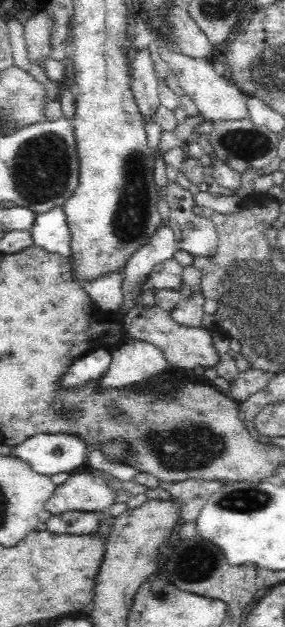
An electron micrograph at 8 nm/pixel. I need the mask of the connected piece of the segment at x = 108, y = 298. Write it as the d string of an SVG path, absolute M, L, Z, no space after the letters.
M114 267L95 277L78 279L82 287L94 297L98 307L104 311L118 312L119 306L125 301L122 290L124 272L125 269L122 267Z

